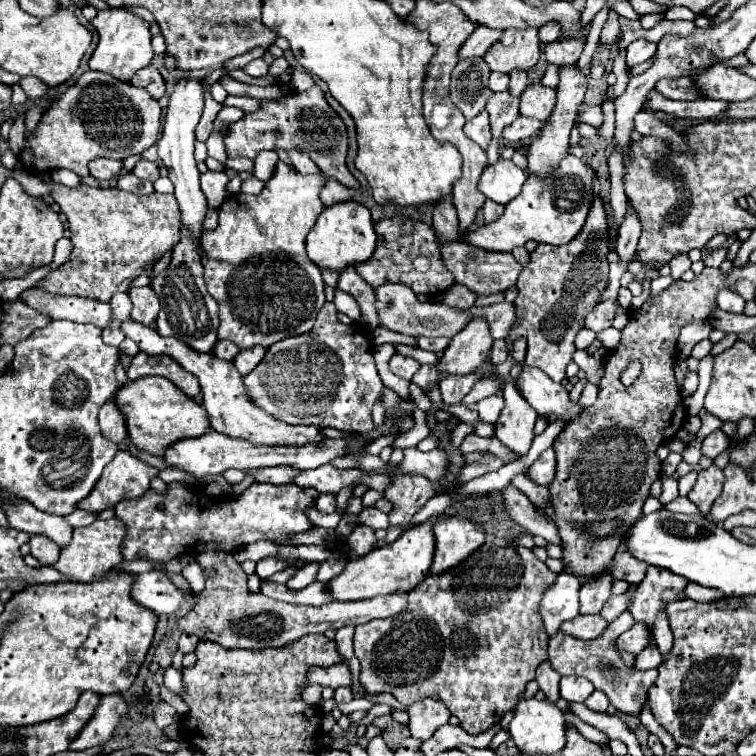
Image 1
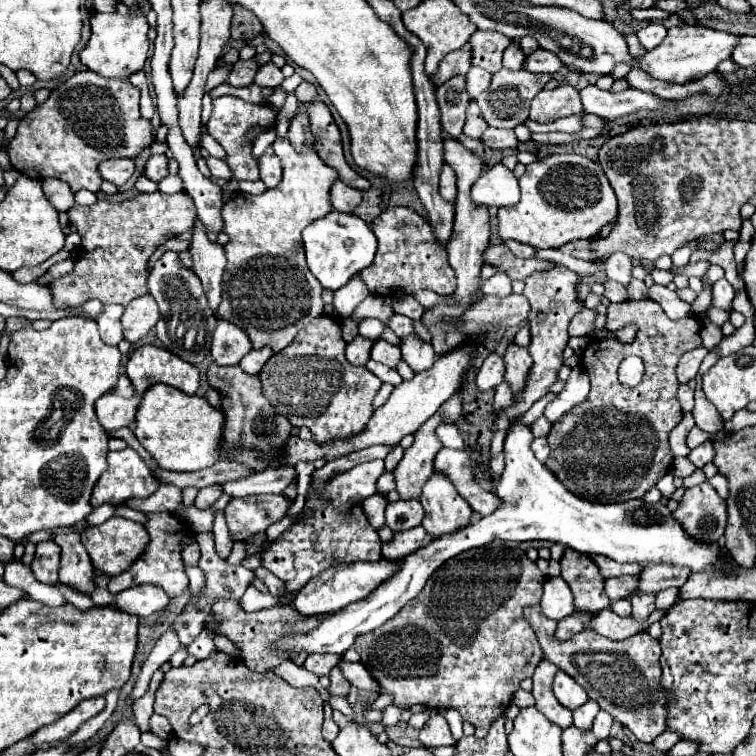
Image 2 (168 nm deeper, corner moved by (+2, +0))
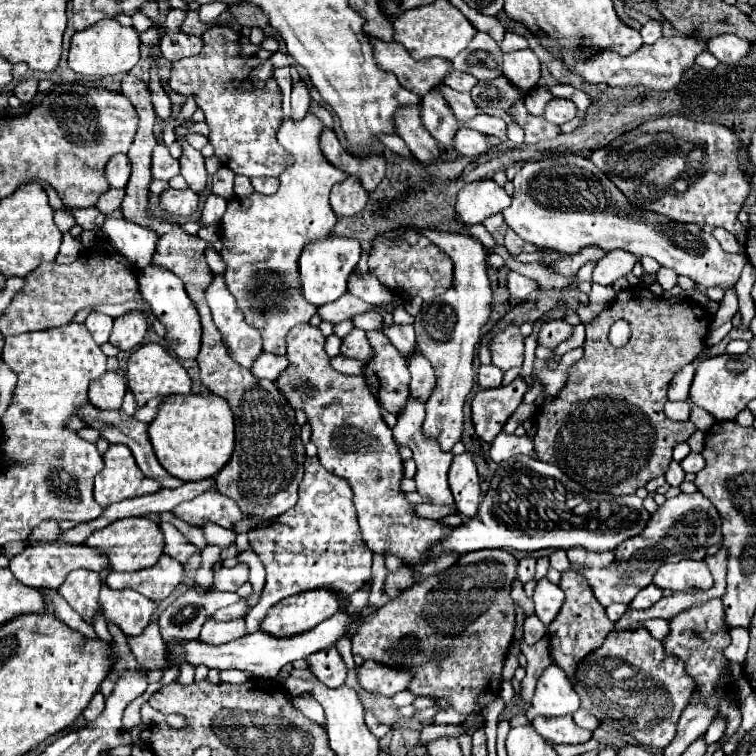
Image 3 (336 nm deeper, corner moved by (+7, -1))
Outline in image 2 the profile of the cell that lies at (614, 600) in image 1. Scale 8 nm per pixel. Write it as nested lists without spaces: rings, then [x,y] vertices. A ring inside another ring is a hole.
[[[644,566],[640,572],[638,592],[660,592],[670,586],[684,586],[692,570],[684,566]]]

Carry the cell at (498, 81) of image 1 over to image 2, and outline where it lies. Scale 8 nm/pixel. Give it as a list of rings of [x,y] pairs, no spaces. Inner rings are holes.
[[[470,68],[468,72],[466,72],[466,94],[470,94],[472,98],[476,98],[478,94],[482,94],[482,90],[486,90],[488,86],[490,86],[490,78],[492,78],[492,74],[488,74],[486,70],[482,70],[482,68]]]

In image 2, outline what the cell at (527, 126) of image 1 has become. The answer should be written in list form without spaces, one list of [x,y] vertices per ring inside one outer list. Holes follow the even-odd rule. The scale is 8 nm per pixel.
[[[488,128],[482,134],[482,142],[492,150],[512,150],[520,144],[518,138],[514,136],[514,130],[498,130],[498,128]]]

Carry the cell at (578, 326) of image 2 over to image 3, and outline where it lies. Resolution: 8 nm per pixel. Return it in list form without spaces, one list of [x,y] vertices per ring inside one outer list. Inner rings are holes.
[[[551,321],[543,325],[543,329],[539,331],[539,345],[553,349],[565,339],[569,339],[571,333],[573,333],[573,325],[569,325],[567,321]]]

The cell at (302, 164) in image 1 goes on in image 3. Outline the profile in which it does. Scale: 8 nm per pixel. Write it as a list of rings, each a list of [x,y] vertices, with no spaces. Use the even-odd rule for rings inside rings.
[[[297,83],[293,85],[293,93],[291,93],[291,121],[301,121],[307,115],[311,97],[309,91],[305,87],[305,83]]]

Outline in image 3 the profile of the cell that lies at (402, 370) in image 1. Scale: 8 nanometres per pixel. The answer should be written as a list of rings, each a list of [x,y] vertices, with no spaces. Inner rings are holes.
[[[353,329],[353,331],[343,339],[341,353],[343,353],[345,357],[359,359],[359,361],[363,361],[363,363],[373,361],[373,357],[375,357],[375,351],[373,351],[373,347],[371,347],[369,341],[367,341],[365,331],[361,331],[361,329]]]

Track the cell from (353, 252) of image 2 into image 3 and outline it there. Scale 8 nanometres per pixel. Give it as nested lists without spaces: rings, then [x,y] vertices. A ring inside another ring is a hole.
[[[327,235],[323,239],[307,243],[299,259],[299,273],[305,299],[309,299],[309,303],[313,303],[315,307],[339,299],[343,293],[347,293],[347,281],[355,271],[359,259],[361,259],[361,243],[353,237]]]

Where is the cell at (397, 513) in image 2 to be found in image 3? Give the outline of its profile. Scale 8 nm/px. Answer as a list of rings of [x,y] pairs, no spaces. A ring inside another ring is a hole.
[[[429,503],[413,505],[413,509],[419,517],[425,517],[425,519],[439,519],[439,517],[445,517],[449,513],[449,507],[433,507]]]

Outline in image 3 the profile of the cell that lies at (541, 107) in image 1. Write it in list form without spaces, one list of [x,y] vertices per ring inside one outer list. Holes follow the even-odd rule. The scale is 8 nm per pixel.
[[[553,97],[553,99],[547,103],[543,117],[545,117],[549,123],[553,123],[553,125],[563,125],[563,123],[571,121],[577,113],[579,113],[577,107],[575,107],[569,99]]]

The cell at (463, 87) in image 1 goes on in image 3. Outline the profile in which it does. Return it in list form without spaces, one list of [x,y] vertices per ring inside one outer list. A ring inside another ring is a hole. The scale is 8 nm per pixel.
[[[431,91],[429,95],[423,97],[421,119],[423,119],[425,129],[431,133],[431,137],[439,145],[449,147],[455,139],[457,129],[459,129],[459,121],[455,119],[451,107],[447,107],[449,103],[441,95],[443,93],[439,93],[439,91]]]

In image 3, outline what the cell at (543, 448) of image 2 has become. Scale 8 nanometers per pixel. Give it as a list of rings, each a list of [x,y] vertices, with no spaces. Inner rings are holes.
[[[499,433],[493,443],[491,443],[491,459],[495,463],[501,463],[513,455],[531,455],[535,451],[533,447],[533,441],[531,437],[523,435],[523,437],[517,437],[517,435],[507,435],[507,433]]]

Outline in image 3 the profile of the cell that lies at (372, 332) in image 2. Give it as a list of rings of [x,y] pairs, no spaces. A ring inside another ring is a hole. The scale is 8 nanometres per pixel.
[[[367,331],[367,339],[373,343],[377,355],[373,363],[365,365],[365,379],[377,401],[385,405],[387,411],[397,413],[409,397],[411,375],[407,361],[381,331]]]

